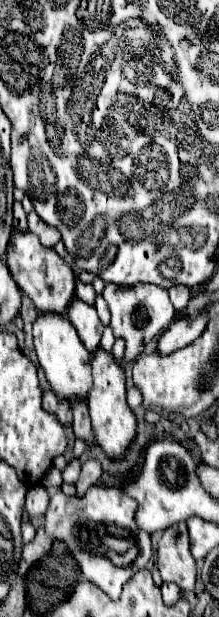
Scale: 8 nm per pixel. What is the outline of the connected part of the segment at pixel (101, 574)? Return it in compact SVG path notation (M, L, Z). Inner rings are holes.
M99 486L99 488L89 490L89 496L83 496L83 498L67 498L61 494L61 490L53 490L49 494L45 528L53 538L67 542L71 554L77 558L77 562L81 566L85 580L97 584L103 592L107 592L107 596L119 598L123 584L139 568L145 568L153 556L151 534L137 528L135 510L137 510L137 502L133 498L125 496L125 492L121 488ZM129 548L137 550L135 562L129 566L115 566L111 562L111 558L107 556L107 550L125 554L125 552L129 552Z

